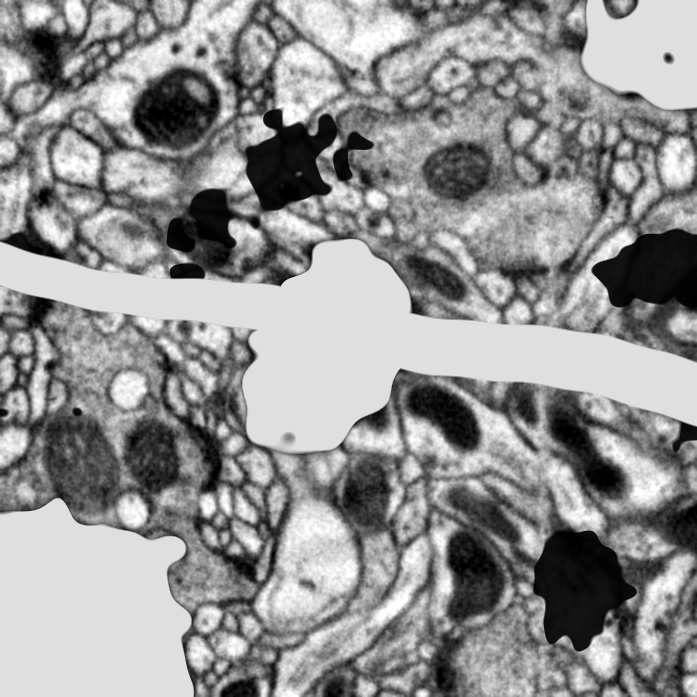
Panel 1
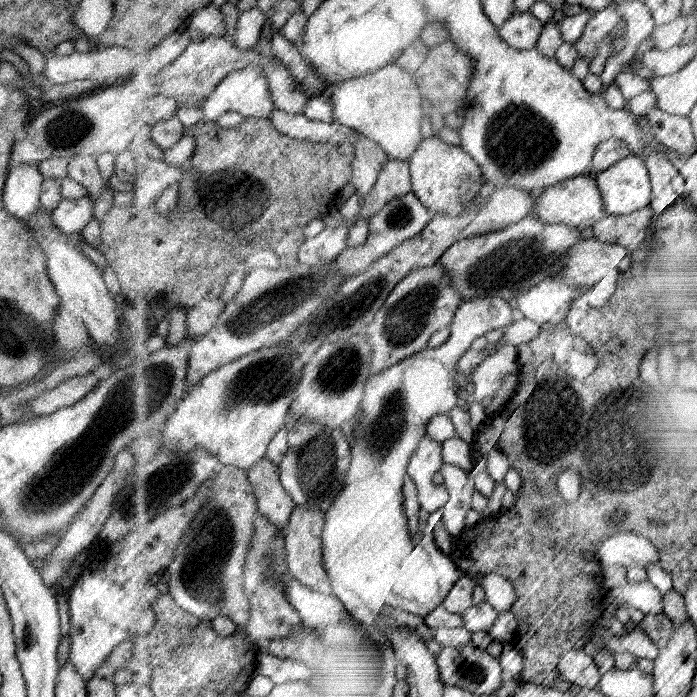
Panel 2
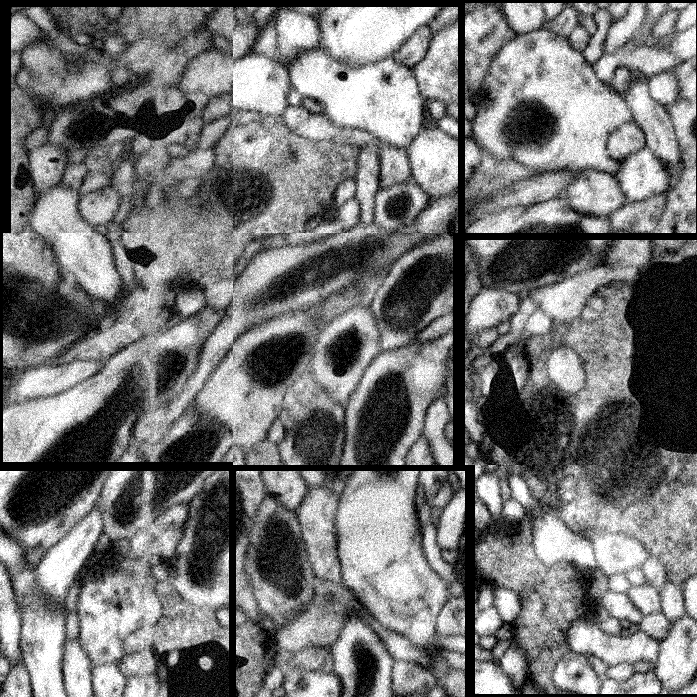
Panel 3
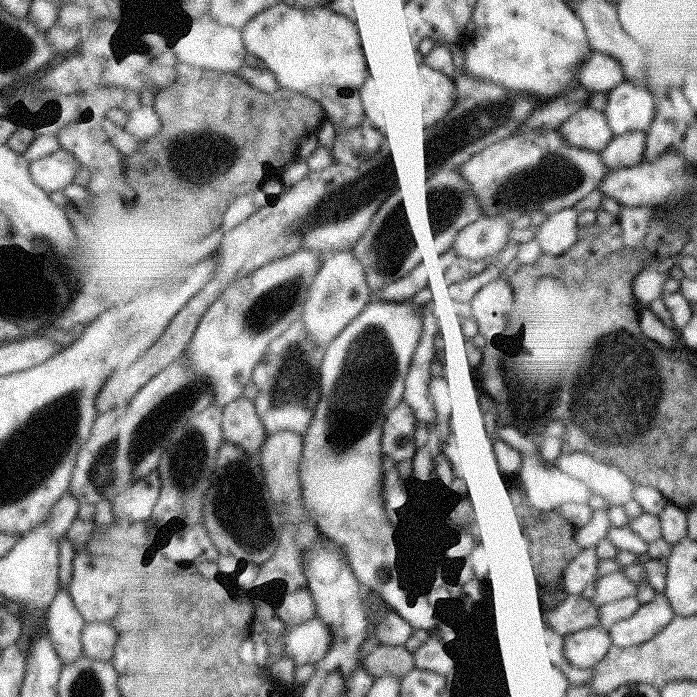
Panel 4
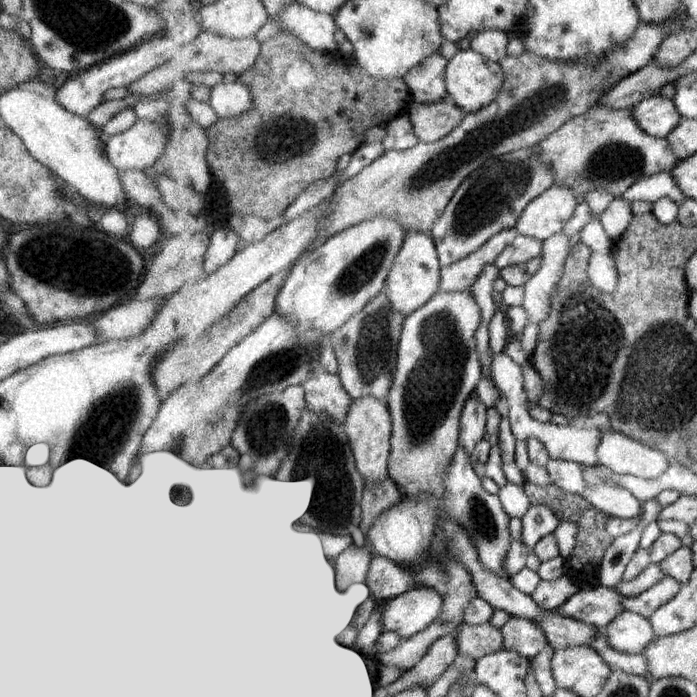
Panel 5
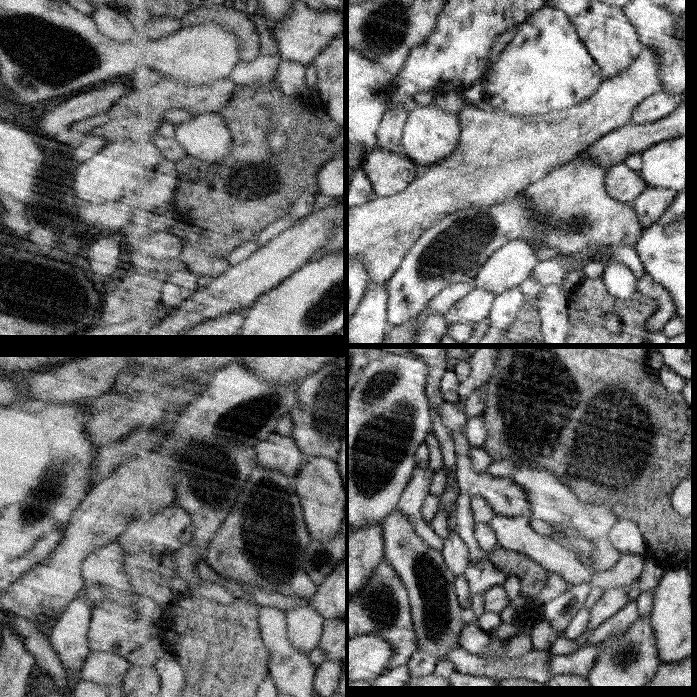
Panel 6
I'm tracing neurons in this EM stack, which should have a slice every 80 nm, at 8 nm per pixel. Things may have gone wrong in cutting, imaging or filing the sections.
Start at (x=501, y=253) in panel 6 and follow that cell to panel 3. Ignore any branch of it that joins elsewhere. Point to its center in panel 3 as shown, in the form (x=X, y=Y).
(x=379, y=532)

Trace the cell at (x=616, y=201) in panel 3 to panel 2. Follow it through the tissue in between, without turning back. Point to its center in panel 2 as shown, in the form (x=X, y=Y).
(x=579, y=203)

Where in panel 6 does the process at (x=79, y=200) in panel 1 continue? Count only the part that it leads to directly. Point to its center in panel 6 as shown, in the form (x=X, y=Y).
(x=651, y=208)

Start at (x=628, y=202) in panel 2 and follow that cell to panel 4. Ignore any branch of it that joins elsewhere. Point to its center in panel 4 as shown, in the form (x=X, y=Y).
(x=630, y=108)

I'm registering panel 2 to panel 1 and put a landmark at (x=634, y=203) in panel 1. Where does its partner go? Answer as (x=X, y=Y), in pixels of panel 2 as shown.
(x=58, y=241)

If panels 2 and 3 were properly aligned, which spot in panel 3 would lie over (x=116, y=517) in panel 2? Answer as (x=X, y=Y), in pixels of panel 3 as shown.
(x=121, y=511)

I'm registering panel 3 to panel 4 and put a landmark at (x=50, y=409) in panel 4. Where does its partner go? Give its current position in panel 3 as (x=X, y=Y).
(x=77, y=431)

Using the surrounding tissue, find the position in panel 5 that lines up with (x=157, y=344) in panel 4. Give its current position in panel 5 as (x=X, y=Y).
(x=228, y=324)

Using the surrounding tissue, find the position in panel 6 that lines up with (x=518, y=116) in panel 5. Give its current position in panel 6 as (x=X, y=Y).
(x=474, y=178)

